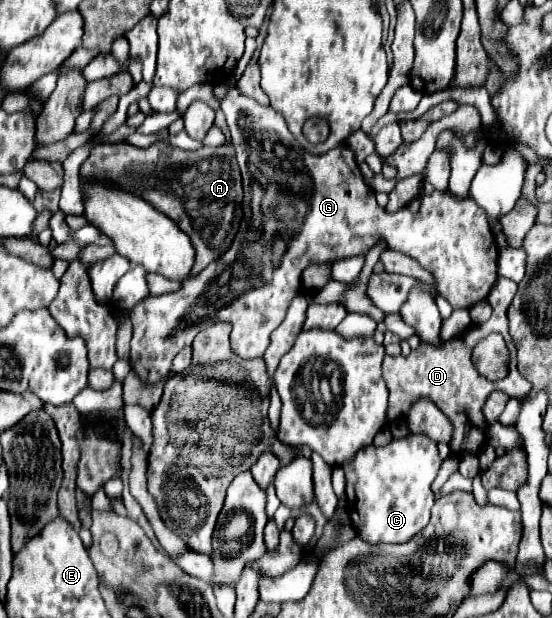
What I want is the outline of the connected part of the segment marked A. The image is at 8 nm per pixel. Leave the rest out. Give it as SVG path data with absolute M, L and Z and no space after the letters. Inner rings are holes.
M121 142L97 144L87 162L81 166L81 174L83 182L89 178L109 180L169 216L195 246L195 264L189 276L199 274L207 264L215 262L215 258L229 250L243 218L241 174L235 160L235 148L231 144L217 148L203 146L195 152L177 150L165 142L157 142L149 148L135 148ZM161 172L171 172L171 176Z

